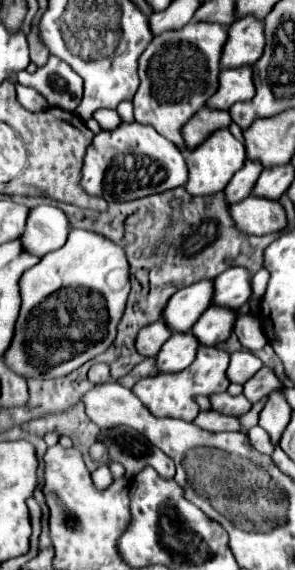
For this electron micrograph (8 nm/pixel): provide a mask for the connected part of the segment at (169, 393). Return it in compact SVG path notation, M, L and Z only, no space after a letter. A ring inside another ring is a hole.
M201 346L195 362L189 368L185 368L181 372L159 372L157 376L141 378L133 386L133 392L153 412L153 416L161 416L161 418L169 416L169 418L193 422L197 418L197 410L199 410L193 396L197 396L197 394L209 396L213 392L225 392L229 386L229 380L225 374L227 366L229 366L229 354L225 350Z

